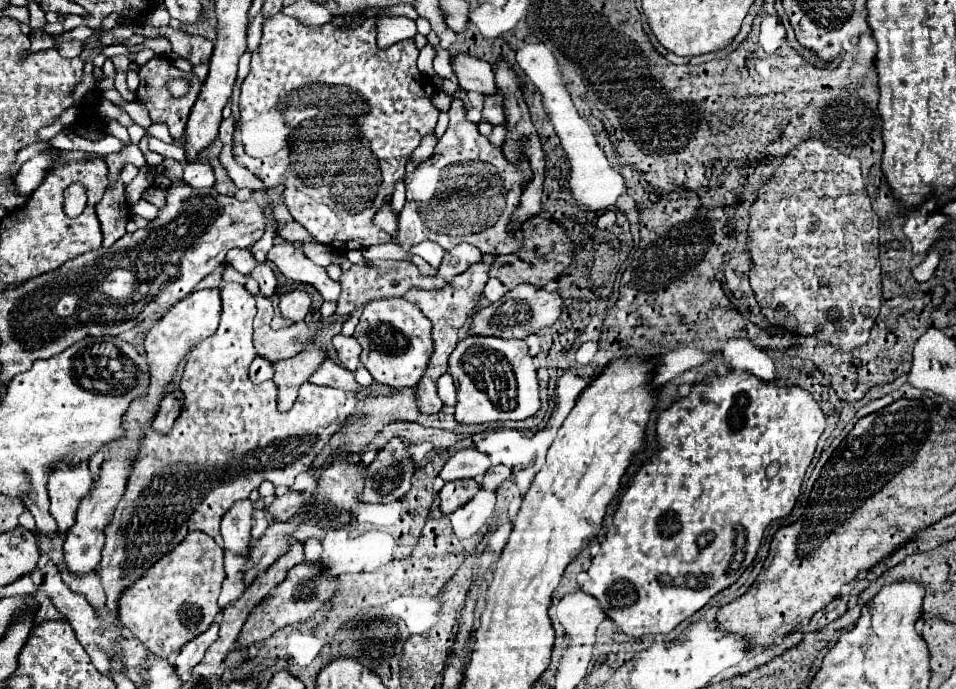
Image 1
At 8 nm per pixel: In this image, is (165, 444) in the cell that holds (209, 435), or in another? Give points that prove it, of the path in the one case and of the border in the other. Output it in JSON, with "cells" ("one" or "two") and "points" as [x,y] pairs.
{"cells":"one","points":[[193,443]]}

